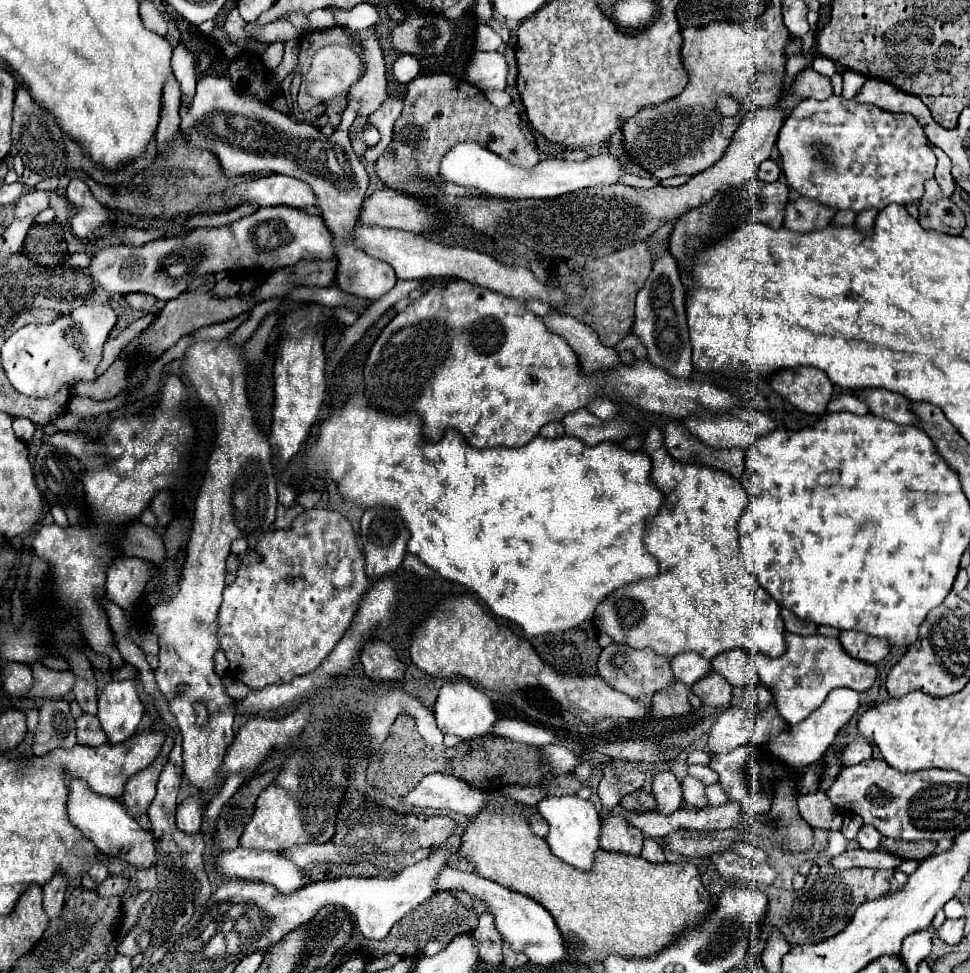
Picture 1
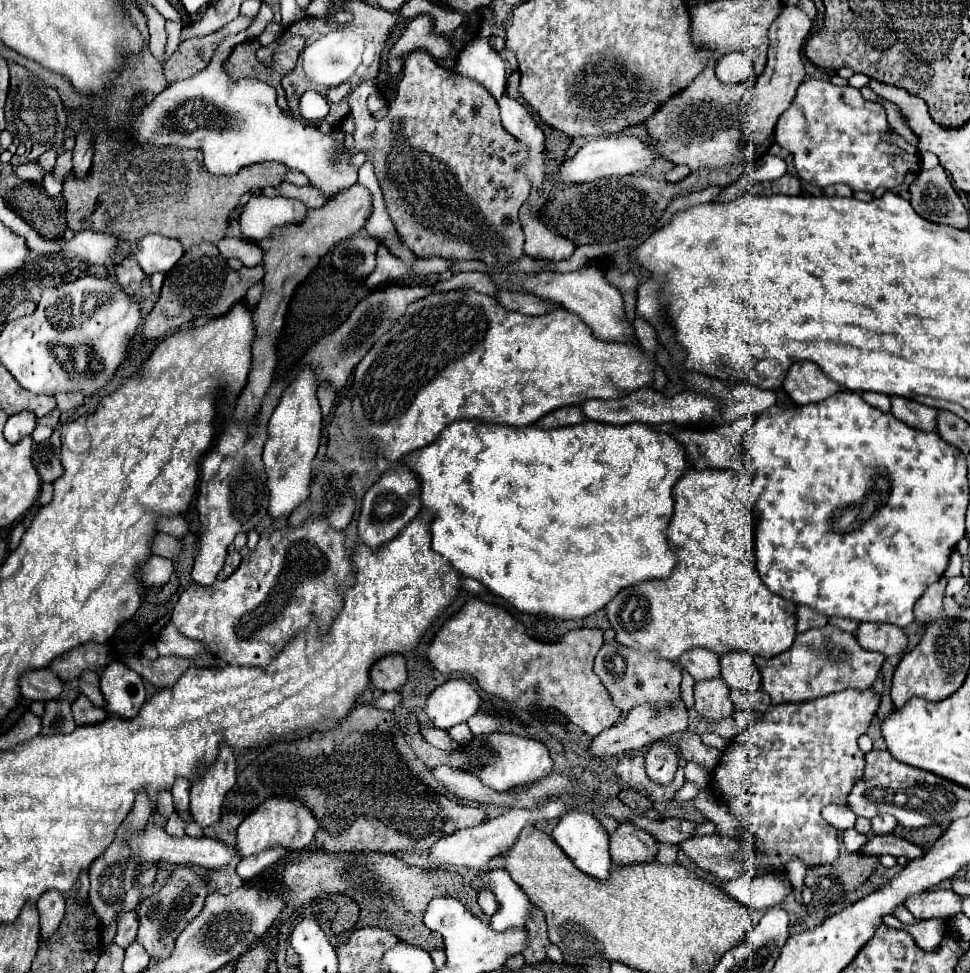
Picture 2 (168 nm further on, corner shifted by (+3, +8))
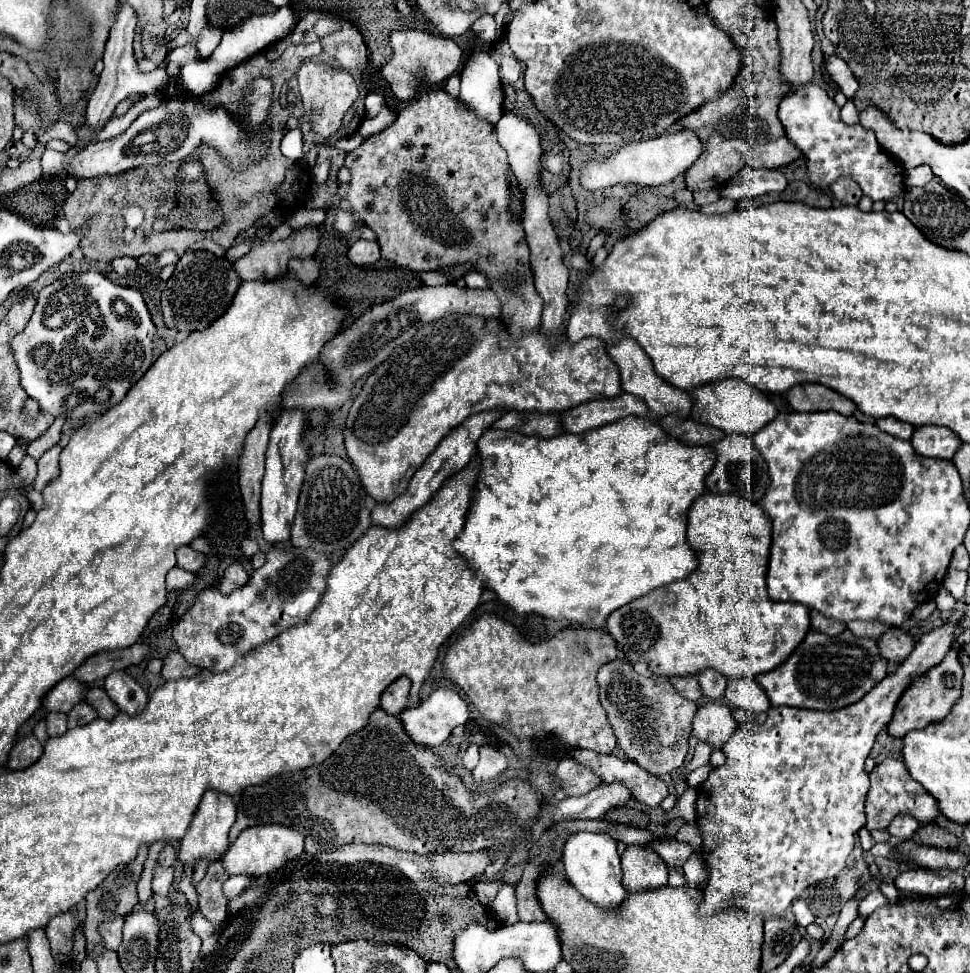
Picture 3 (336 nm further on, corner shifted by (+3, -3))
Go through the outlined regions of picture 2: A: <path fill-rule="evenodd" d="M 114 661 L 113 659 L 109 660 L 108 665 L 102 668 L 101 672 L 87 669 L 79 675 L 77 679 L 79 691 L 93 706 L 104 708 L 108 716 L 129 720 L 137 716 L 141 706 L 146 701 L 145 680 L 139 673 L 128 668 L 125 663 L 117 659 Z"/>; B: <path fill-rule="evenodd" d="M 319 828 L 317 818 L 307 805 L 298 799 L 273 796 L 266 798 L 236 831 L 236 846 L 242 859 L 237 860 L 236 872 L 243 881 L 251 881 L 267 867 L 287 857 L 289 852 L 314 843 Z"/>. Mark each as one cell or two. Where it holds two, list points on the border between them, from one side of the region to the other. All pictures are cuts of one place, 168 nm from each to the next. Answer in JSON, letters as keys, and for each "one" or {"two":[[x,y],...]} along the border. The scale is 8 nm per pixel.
{"A":{"two":[[99,672],[99,689],[104,699],[104,707]]},"B":{"two":[[289,851],[282,845],[275,844],[252,855],[242,857]]}}

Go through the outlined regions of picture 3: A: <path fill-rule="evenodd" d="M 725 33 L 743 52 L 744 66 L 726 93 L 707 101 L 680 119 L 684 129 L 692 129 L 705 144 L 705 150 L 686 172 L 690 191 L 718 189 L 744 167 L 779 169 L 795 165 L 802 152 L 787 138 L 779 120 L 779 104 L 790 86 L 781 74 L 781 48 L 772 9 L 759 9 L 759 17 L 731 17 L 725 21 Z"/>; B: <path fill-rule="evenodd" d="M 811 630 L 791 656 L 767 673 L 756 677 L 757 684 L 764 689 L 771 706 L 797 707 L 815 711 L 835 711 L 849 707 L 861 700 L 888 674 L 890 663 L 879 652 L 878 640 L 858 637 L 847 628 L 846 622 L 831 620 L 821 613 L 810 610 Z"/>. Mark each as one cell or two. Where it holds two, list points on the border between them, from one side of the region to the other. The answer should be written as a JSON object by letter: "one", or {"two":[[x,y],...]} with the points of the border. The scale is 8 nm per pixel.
{"A":"one","B":{"two":[[846,628],[836,635],[811,630]]}}

